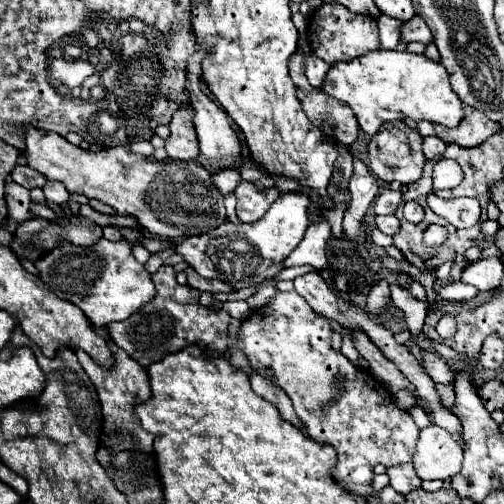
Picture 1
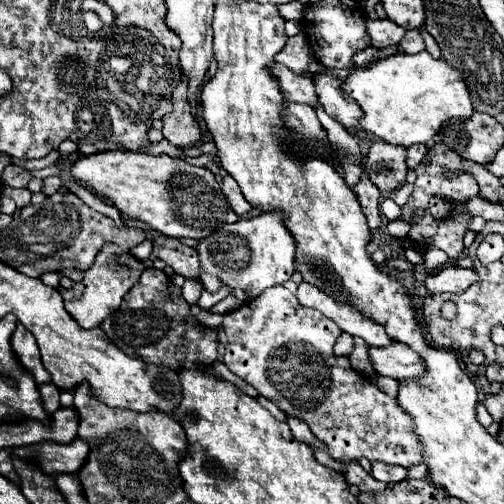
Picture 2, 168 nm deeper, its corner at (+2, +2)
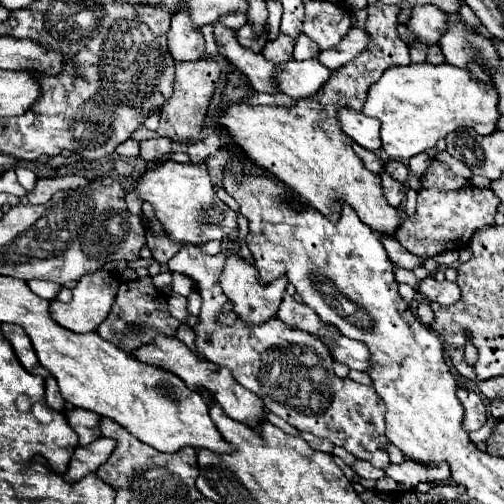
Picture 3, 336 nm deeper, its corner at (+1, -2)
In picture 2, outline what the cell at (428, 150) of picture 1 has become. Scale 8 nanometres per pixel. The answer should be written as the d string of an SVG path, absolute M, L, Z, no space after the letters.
M413 144L413 146L409 146L409 156L407 156L409 168L415 168L427 156L427 152L429 152L429 148L425 144Z

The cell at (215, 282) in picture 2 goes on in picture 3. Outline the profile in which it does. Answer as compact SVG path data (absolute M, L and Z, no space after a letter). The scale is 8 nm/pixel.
M186 244L182 246L172 260L168 260L168 270L174 270L178 274L184 274L186 278L190 278L194 282L196 292L202 298L202 306L198 318L200 322L192 328L196 334L196 350L210 362L218 364L218 366L226 366L236 382L240 382L244 388L252 390L254 394L258 394L266 408L274 414L278 414L280 418L284 418L288 424L292 424L296 430L300 432L310 432L318 438L328 438L334 446L342 446L346 448L352 456L356 456L358 460L368 460L370 464L374 464L376 468L386 468L390 466L388 460L388 440L384 436L384 406L382 400L376 396L376 392L370 386L358 384L350 378L340 380L334 370L332 370L332 360L330 360L330 352L326 350L326 346L318 340L318 336L302 332L302 330L294 330L290 326L286 326L284 322L280 322L278 318L272 318L260 326L244 326L242 320L236 320L232 326L222 326L218 322L218 314L222 310L227 298L220 286L220 274L226 262L226 254L220 252L216 256L210 256L206 252L200 250L200 246L192 246Z

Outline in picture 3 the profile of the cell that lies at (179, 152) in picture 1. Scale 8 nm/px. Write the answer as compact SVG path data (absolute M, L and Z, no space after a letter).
M200 58L198 62L176 62L174 70L176 70L174 72L174 90L172 90L172 96L162 106L162 118L160 118L158 130L150 131L144 125L141 125L132 134L132 139L140 142L164 137L170 138L174 142L188 142L190 138L200 134L200 130L204 126L208 106L210 106L210 100L214 96L216 84L220 80L222 68L214 58Z

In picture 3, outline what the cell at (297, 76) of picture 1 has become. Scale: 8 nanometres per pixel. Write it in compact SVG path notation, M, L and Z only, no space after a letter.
M280 34L274 42L268 42L268 44L264 46L262 54L264 54L266 60L270 60L270 62L274 62L274 64L282 64L282 62L292 60L292 50L294 50L292 38Z

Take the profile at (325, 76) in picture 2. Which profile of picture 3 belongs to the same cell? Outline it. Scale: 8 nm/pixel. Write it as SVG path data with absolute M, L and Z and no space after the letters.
M342 108L338 112L338 118L342 122L342 128L344 132L354 140L358 142L360 146L368 148L368 150L378 150L382 148L382 142L380 142L380 124L378 120L370 118L370 116L364 116L360 112L354 112L350 108Z

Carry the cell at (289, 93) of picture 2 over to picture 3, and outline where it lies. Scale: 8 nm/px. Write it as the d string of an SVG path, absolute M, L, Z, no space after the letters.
M214 22L214 40L216 40L218 52L250 80L256 92L268 92L268 94L278 92L276 82L272 80L274 64L270 64L270 60L266 60L262 54L242 48L232 28L222 26L220 22Z

